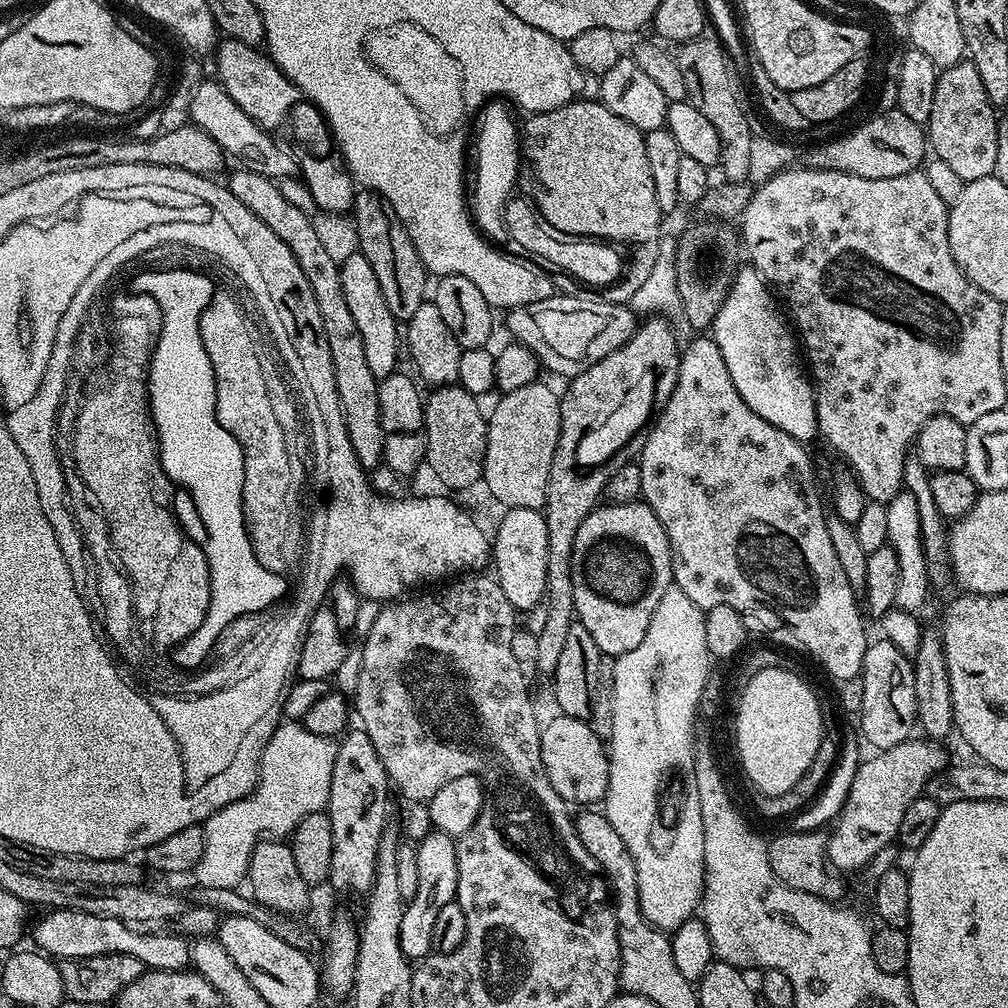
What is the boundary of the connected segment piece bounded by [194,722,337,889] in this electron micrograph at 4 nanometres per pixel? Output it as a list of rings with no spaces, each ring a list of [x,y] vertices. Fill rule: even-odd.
[[[277,723],[272,736],[266,742],[260,759],[260,777],[256,780],[256,788],[251,794],[245,795],[238,802],[225,808],[217,807],[216,813],[205,819],[204,845],[202,858],[198,858],[194,869],[196,884],[199,887],[228,887],[239,889],[245,883],[248,874],[248,863],[252,857],[254,846],[265,838],[287,837],[306,818],[306,814],[325,811],[330,798],[330,778],[334,774],[334,758],[336,757],[337,741],[330,736],[310,734],[303,723]]]

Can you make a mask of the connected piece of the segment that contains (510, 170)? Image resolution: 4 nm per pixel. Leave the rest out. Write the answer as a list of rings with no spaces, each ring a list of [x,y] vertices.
[[[489,101],[474,120],[474,194],[470,196],[470,210],[477,229],[494,242],[508,236],[505,210],[519,179],[520,134],[506,107],[501,101]]]

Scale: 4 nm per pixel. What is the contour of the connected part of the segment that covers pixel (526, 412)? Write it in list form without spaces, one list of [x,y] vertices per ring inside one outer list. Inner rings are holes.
[[[540,383],[518,386],[518,390],[503,393],[486,416],[488,433],[482,484],[505,509],[543,509],[546,502],[550,462],[560,433],[560,396]]]

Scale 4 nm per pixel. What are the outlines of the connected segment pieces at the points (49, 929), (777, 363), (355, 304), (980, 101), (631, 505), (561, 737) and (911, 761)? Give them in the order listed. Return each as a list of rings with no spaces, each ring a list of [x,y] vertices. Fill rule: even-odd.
[[[54,908],[30,928],[37,949],[49,958],[81,960],[102,954],[126,954],[138,958],[145,969],[153,972],[182,972],[190,964],[190,944],[183,935],[164,930],[137,930],[133,925],[123,924],[118,918],[102,918],[99,914],[82,914],[82,910]]]
[[[745,266],[740,273],[735,273],[735,275],[732,276],[732,285],[728,287],[726,298],[722,302],[722,306],[718,310],[718,314],[712,323],[710,338],[718,346],[718,350],[722,350],[722,362],[726,362],[726,370],[730,370],[730,382],[734,382],[738,394],[742,394],[742,402],[746,402],[746,406],[750,406],[750,410],[754,410],[754,414],[758,414],[758,418],[766,418],[766,422],[770,422],[770,426],[778,426],[778,430],[790,434],[790,438],[794,438],[801,442],[809,442],[808,440],[817,439],[820,430],[818,418],[816,417],[816,393],[805,365],[804,368],[800,365],[800,356],[796,353],[796,344],[798,348],[798,340],[794,335],[793,325],[786,319],[785,313],[782,311],[778,300],[778,305],[776,305],[775,299],[777,300],[777,297],[774,295],[773,289],[770,287],[768,281],[764,279],[763,274],[756,268]]]
[[[352,250],[345,260],[339,261],[340,277],[342,278],[342,294],[346,297],[346,307],[350,309],[350,314],[354,318],[354,323],[358,326],[358,334],[362,334],[362,346],[366,350],[366,362],[370,365],[370,374],[374,374],[377,381],[384,380],[390,373],[397,371],[396,355],[401,355],[402,348],[396,345],[396,328],[398,321],[394,314],[390,314],[390,306],[386,306],[386,298],[382,298],[382,286],[378,286],[378,278],[374,274],[374,269],[370,267],[370,262],[359,250]]]
[[[961,62],[952,68],[945,68],[937,75],[934,110],[930,110],[926,135],[935,159],[947,162],[957,172],[958,178],[967,182],[993,175],[994,158],[998,158],[997,119],[997,109],[988,100],[986,89],[982,86],[982,78],[978,78],[978,70],[974,70],[970,62]]]
[[[631,500],[625,504],[604,502],[593,508],[592,512],[586,514],[582,518],[582,524],[578,526],[578,534],[574,534],[572,581],[574,582],[574,606],[576,607],[575,619],[582,626],[586,626],[586,630],[590,630],[590,638],[594,638],[600,653],[615,658],[634,650],[634,646],[638,646],[638,642],[642,642],[642,638],[646,638],[650,618],[654,614],[654,610],[658,610],[658,602],[662,602],[662,594],[666,594],[666,590],[673,587],[674,584],[672,579],[672,547],[666,538],[666,530],[662,526],[662,522],[658,522],[658,516],[654,514],[654,510],[650,510],[650,506],[640,500]]]
[[[563,714],[540,729],[542,766],[558,794],[569,805],[596,806],[603,801],[608,789],[608,753],[605,741],[594,734],[587,720],[570,718]]]
[[[909,738],[898,746],[877,751],[872,754],[876,756],[869,760],[867,757],[857,769],[845,804],[835,821],[836,829],[827,837],[827,857],[833,869],[855,873],[867,866],[878,850],[891,845],[896,840],[906,806],[922,795],[932,777],[949,767],[950,759],[943,743],[931,738],[916,739]]]

